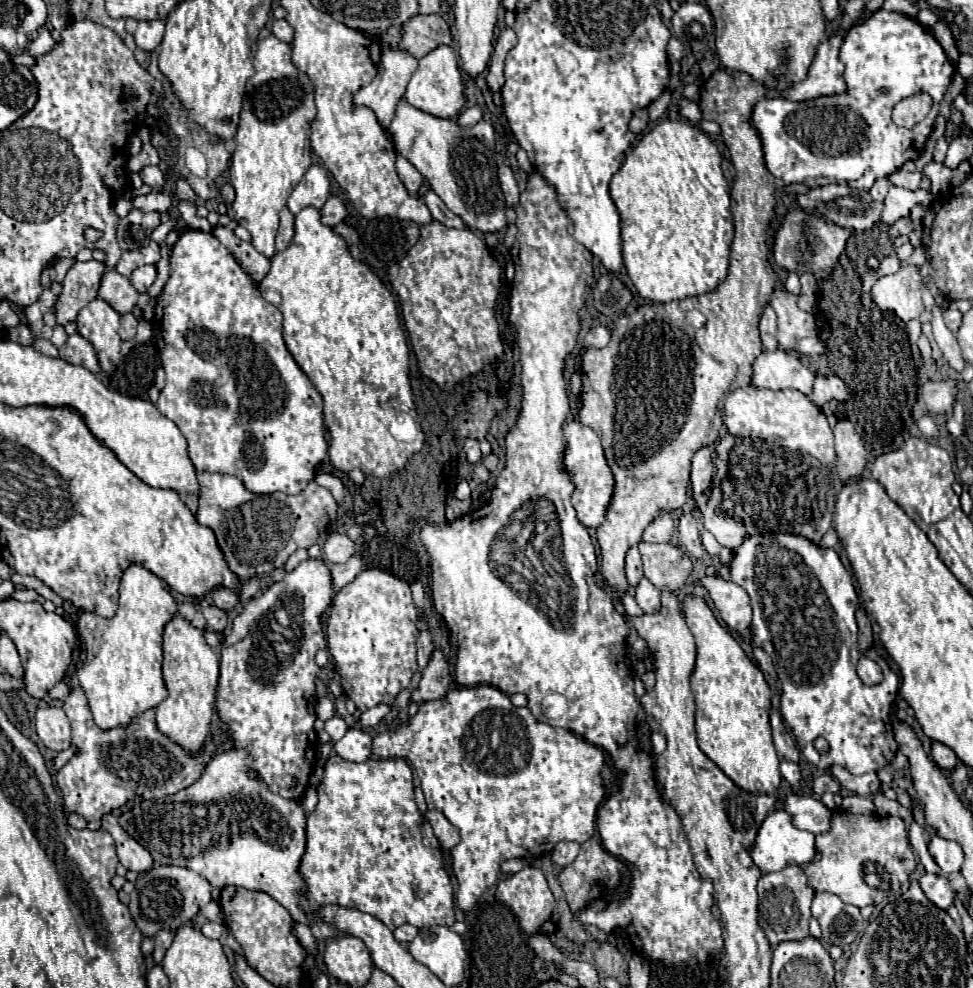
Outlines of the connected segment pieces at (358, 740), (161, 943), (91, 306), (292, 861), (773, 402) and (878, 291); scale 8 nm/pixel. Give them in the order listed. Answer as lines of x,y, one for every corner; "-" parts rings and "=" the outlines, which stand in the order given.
349,728
335,746
337,756
349,762
365,762
371,756
371,734
361,728
=
161,930
155,934
155,950
153,950
153,958
157,964
161,964
163,956
165,956
165,950
171,946
173,942
173,932
171,930
=
101,298
91,300
75,320
77,332
89,340
99,356
103,372
111,372
121,362
119,314
=
231,748
217,754
205,768
203,776
189,788
165,796
159,800
145,800
131,812
121,814
121,826
151,852
159,864
175,864
195,870
211,882
213,888
241,886
255,892
265,892
289,910
295,922
307,924
307,914
299,908
299,896
303,880
297,874
297,866
305,852
305,812
299,800
287,800
273,794
259,774
251,768
251,754
241,748
=
753,386
737,388
725,400
725,426
735,438
759,438
773,446
783,446
799,454
809,454
825,466
835,462
833,432
827,424
825,414
805,394
797,390
765,392
=
911,264
903,266
895,274
877,280
871,290
873,302
881,310
891,310
903,322
909,322
919,318
919,314
925,310
921,300
921,284
925,284
925,278
921,276
919,268

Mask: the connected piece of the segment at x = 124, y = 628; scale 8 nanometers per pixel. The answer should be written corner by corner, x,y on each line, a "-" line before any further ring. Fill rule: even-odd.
129,566
119,586
119,610
113,618
83,612
77,630
85,640
87,658
77,672
93,720
101,730
129,726
145,710
159,706
167,698
167,686
161,672
163,652
161,636
165,624
177,614
177,602
163,580
141,566

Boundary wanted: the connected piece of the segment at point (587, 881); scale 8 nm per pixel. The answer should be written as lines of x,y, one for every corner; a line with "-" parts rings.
597,834
591,840
583,842
577,860
573,860
573,864
569,864
569,868
563,868
561,874
559,874
559,882
561,882
561,888
563,888
563,892
567,896
567,902
569,902
571,912
577,914
581,908
587,906
587,902
595,900
597,896
605,894
609,890
613,890
619,884
619,878
621,878
621,870
623,868
625,868
623,862
619,862
617,858
613,858
601,846
601,840
599,840

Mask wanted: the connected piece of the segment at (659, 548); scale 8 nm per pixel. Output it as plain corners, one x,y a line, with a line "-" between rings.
639,542
645,578
659,590
679,590
685,586
691,570
691,558
675,544

